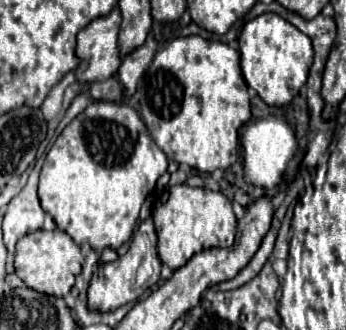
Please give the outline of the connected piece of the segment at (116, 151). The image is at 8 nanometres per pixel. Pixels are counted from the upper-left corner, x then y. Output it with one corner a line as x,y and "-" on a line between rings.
93,102
65,126
49,150
39,178
39,200
43,210
53,216
57,228
67,232
79,246
85,244
95,252
103,248
117,250
131,238
139,210
163,172
167,172
167,156
155,146
139,112
125,104

